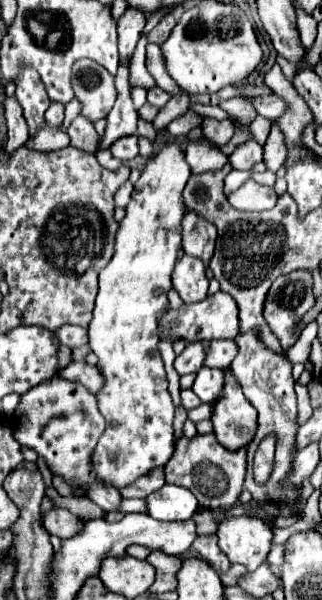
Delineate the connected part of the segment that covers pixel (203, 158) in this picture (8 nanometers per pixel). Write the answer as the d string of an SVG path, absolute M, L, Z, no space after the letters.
M202 137L200 141L190 141L186 147L186 155L188 155L186 157L188 165L192 167L194 173L220 169L228 161L228 155L224 155L220 147L210 143L206 137Z

